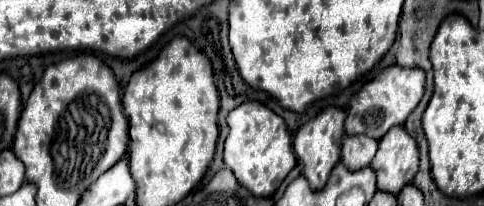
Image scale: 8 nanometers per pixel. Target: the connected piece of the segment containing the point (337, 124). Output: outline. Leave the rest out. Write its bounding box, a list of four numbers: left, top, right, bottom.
[293,108,345,190]

